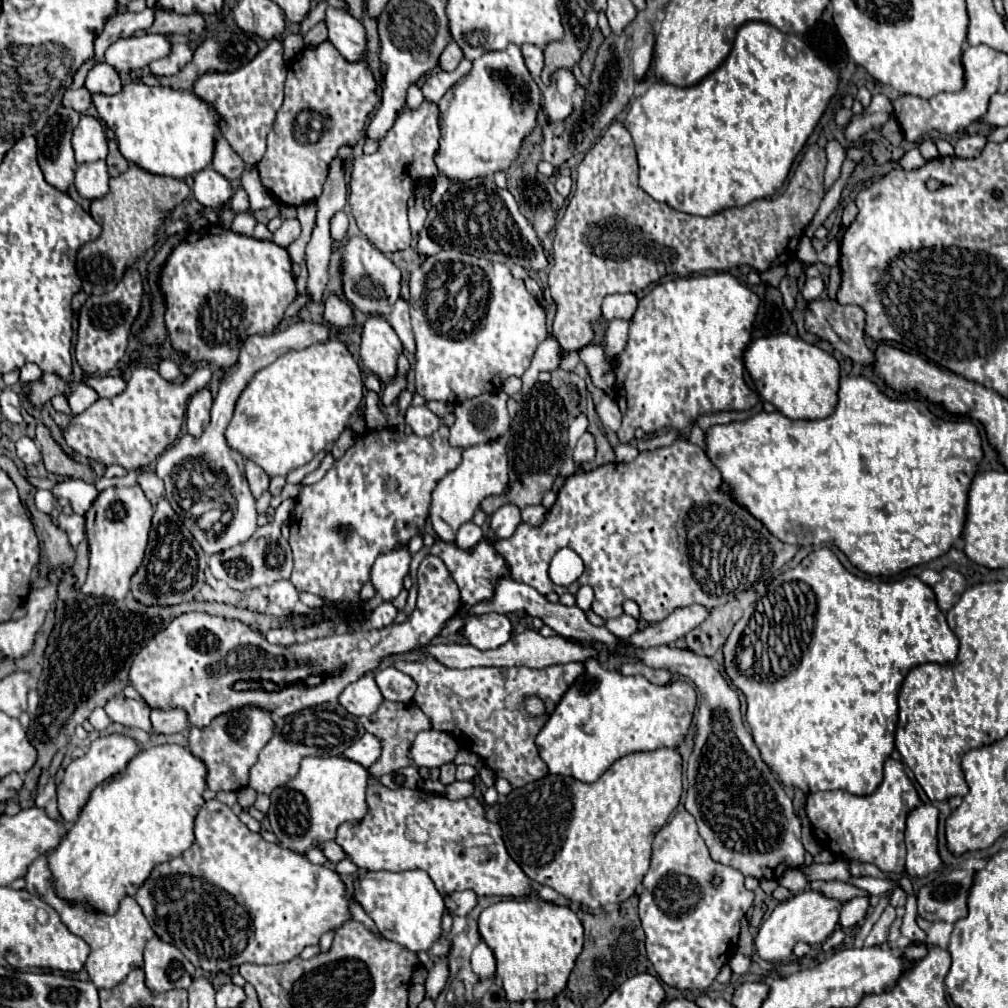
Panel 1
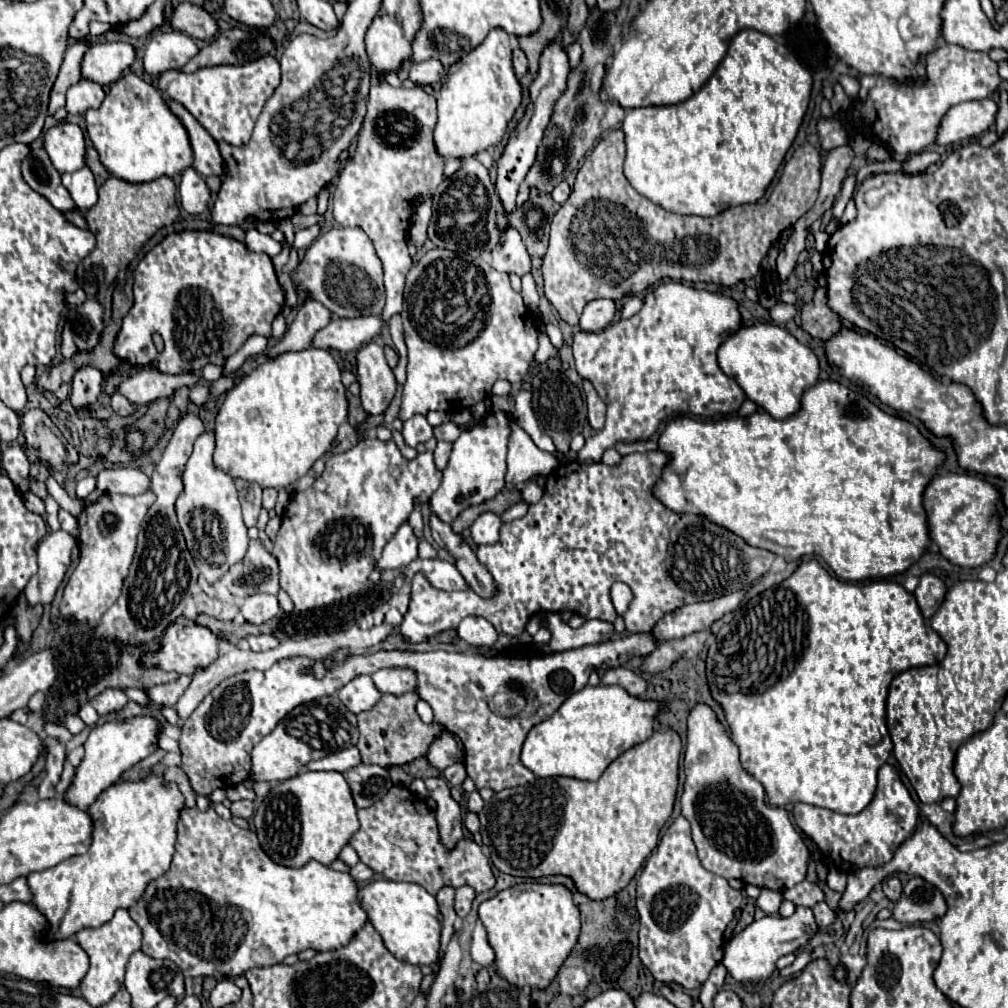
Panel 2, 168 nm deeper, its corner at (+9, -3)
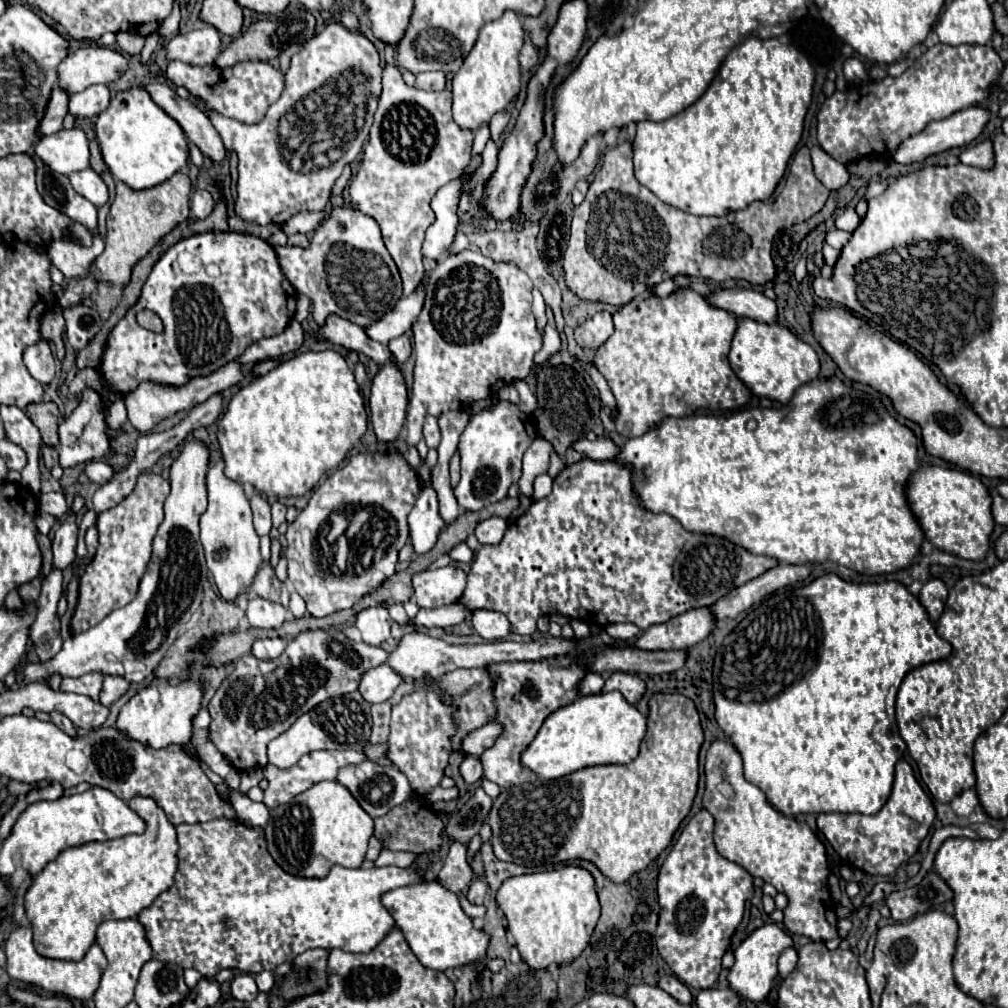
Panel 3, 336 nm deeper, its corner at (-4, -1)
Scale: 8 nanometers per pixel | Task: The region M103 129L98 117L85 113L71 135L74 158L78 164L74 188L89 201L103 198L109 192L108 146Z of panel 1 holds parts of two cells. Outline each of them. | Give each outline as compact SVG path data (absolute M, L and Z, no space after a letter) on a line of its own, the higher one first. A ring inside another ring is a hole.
M81 115L79 124L71 135L71 144L78 165L97 160L106 160L108 154L107 138L102 121L98 117Z
M97 160L78 165L74 188L89 201L103 198L109 192L109 174L106 160Z

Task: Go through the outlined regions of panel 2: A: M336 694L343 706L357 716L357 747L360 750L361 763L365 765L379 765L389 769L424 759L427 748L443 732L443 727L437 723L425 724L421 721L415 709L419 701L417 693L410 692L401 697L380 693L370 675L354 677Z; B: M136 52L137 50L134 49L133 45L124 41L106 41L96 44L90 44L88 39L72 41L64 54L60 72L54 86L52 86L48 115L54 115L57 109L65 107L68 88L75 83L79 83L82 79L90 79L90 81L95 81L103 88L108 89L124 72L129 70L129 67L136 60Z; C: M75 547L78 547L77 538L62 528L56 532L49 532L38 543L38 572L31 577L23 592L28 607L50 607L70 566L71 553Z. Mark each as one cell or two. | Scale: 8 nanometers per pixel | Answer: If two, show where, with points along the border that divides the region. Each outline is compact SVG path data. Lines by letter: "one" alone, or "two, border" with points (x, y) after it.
A: two, border (383, 694), (368, 710), (364, 710), (357, 716)
B: two, border (91, 44), (81, 61), (81, 76), (83, 78)
C: one

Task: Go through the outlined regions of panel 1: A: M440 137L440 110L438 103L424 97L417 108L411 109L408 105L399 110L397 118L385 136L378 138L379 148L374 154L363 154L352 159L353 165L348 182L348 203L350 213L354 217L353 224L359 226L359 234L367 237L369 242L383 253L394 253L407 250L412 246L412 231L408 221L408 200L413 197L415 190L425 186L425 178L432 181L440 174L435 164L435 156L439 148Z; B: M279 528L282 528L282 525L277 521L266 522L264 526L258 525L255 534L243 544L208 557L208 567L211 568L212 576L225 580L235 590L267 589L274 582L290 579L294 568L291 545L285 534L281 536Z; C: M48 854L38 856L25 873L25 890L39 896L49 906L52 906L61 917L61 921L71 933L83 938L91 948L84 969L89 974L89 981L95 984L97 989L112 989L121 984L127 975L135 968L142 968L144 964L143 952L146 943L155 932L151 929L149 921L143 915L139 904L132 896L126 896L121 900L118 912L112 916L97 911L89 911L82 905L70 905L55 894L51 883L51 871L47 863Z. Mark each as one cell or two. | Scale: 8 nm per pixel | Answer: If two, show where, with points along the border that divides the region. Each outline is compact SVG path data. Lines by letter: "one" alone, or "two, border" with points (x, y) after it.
A: one
B: one
C: one

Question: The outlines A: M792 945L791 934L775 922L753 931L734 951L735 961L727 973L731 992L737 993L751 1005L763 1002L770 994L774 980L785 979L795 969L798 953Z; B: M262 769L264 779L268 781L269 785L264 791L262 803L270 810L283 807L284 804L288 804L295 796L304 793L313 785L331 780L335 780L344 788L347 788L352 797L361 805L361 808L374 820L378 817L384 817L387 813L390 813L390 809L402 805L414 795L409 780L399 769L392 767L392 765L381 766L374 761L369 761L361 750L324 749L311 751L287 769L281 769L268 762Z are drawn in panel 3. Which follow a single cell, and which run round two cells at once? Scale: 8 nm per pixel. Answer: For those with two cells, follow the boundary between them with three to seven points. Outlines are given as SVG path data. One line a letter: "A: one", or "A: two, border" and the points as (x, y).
A: two, border (791, 946), (785, 948), (778, 955), (776, 960), (777, 977)
B: two, border (366, 758), (357, 763), (343, 766), (335, 774), (334, 779)

